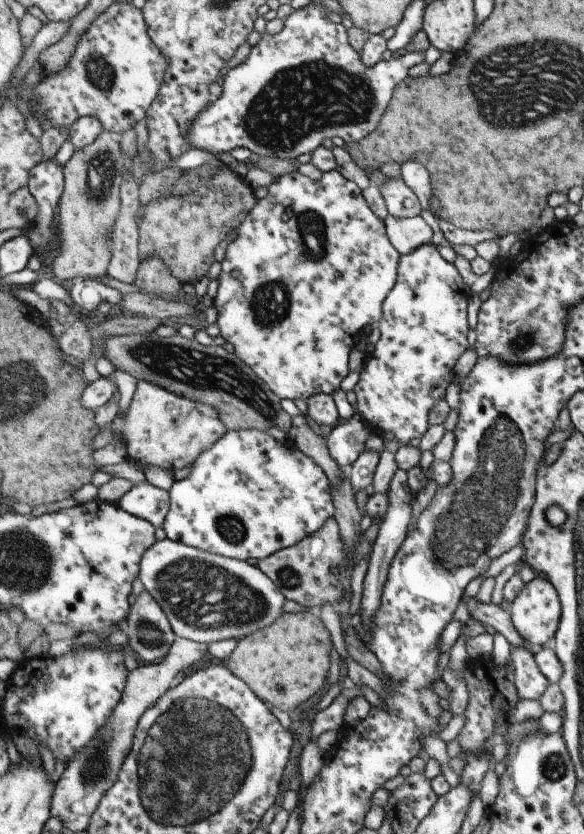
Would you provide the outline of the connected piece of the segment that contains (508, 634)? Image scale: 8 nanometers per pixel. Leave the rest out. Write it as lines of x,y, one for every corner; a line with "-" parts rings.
474,598
467,600
467,608
475,621
487,625
489,631
499,633
513,647
523,647
529,652
536,651
533,646
525,643
511,625
508,610
503,610
499,604
480,604

